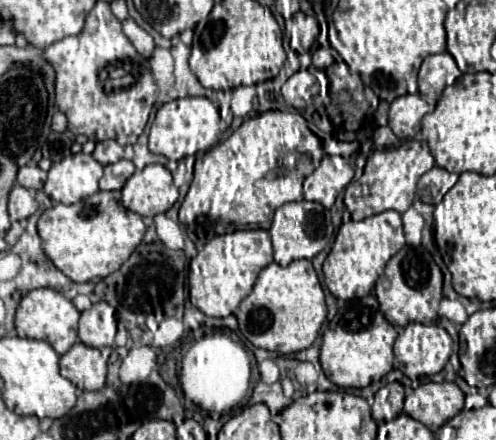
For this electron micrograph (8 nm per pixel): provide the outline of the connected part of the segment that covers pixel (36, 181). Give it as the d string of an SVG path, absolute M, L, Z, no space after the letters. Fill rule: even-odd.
M22 166L18 170L18 184L24 188L34 188L40 190L44 186L46 172L40 170L38 166Z

